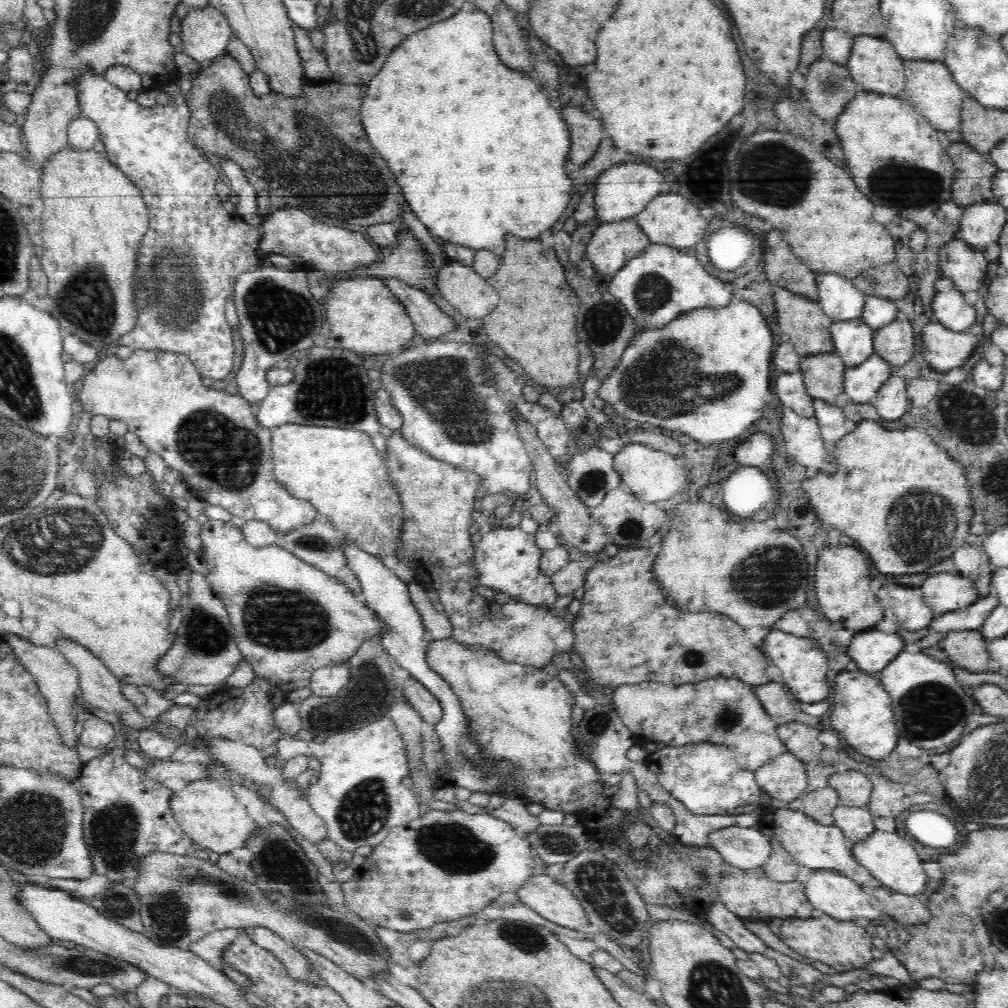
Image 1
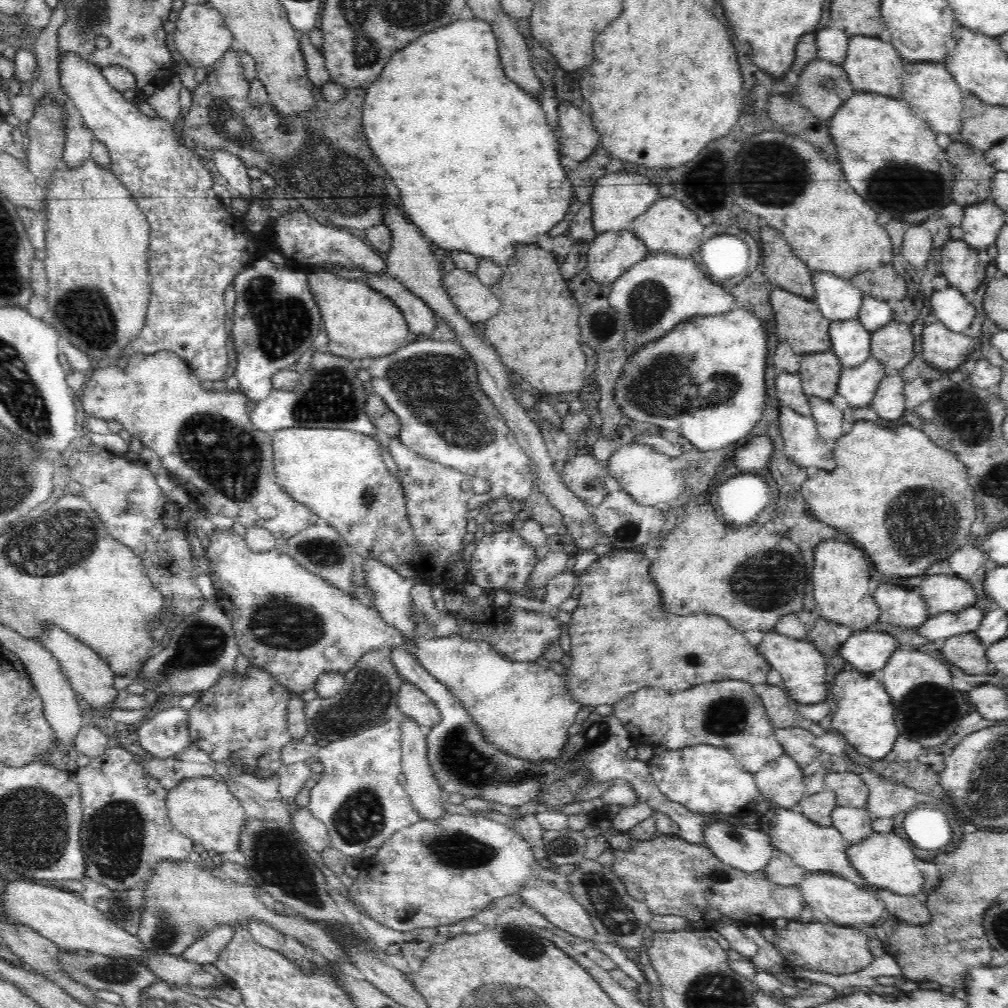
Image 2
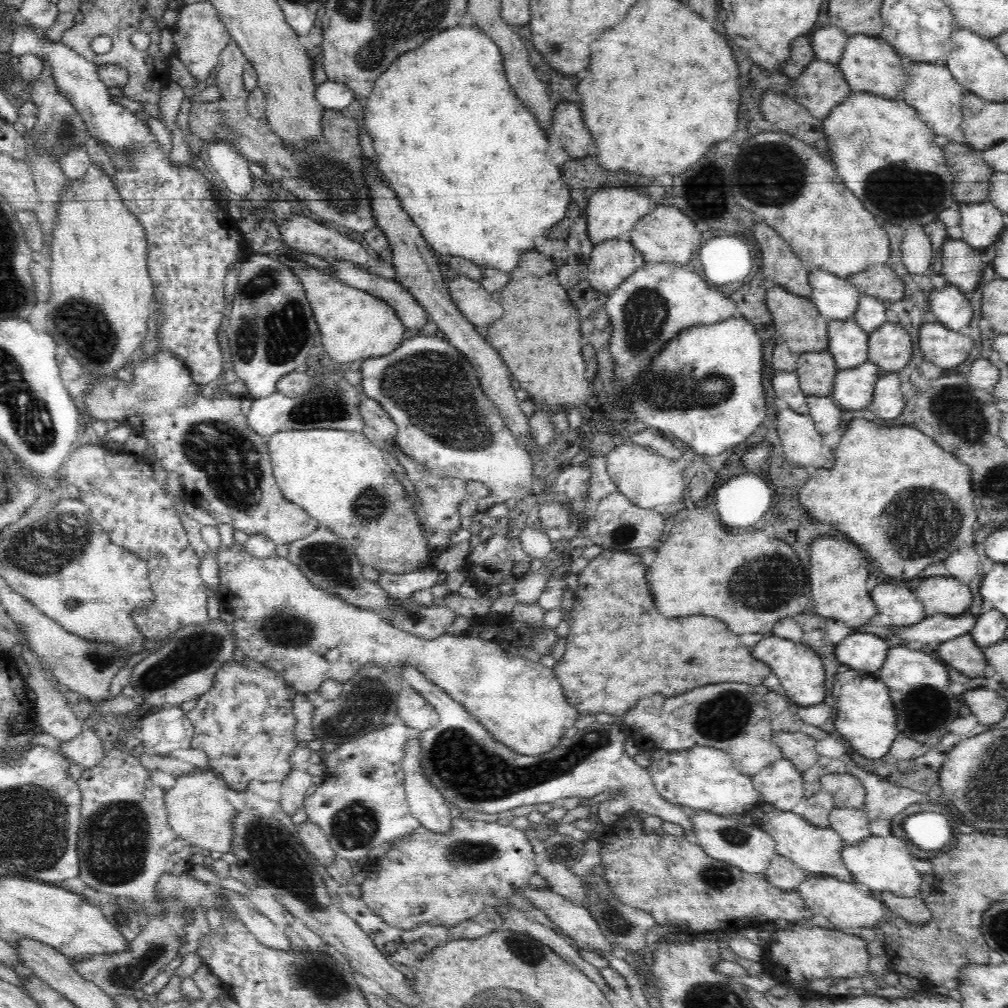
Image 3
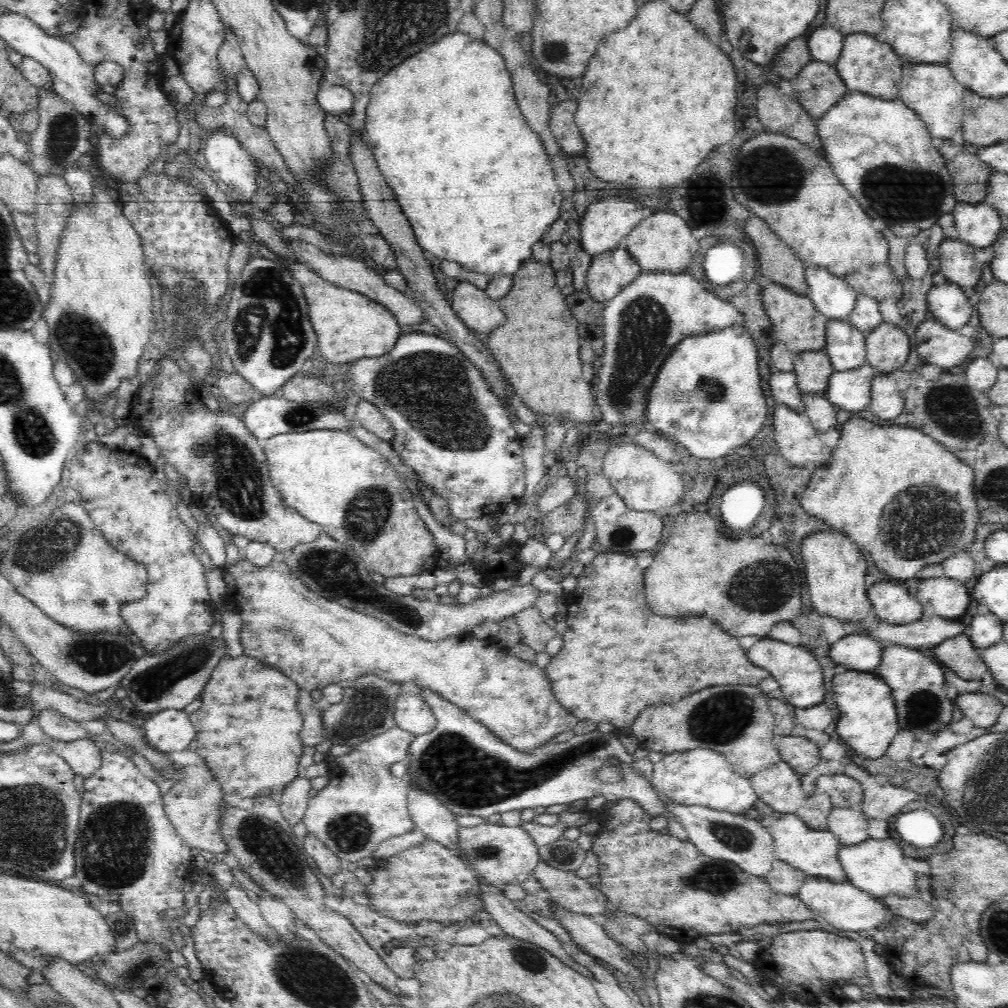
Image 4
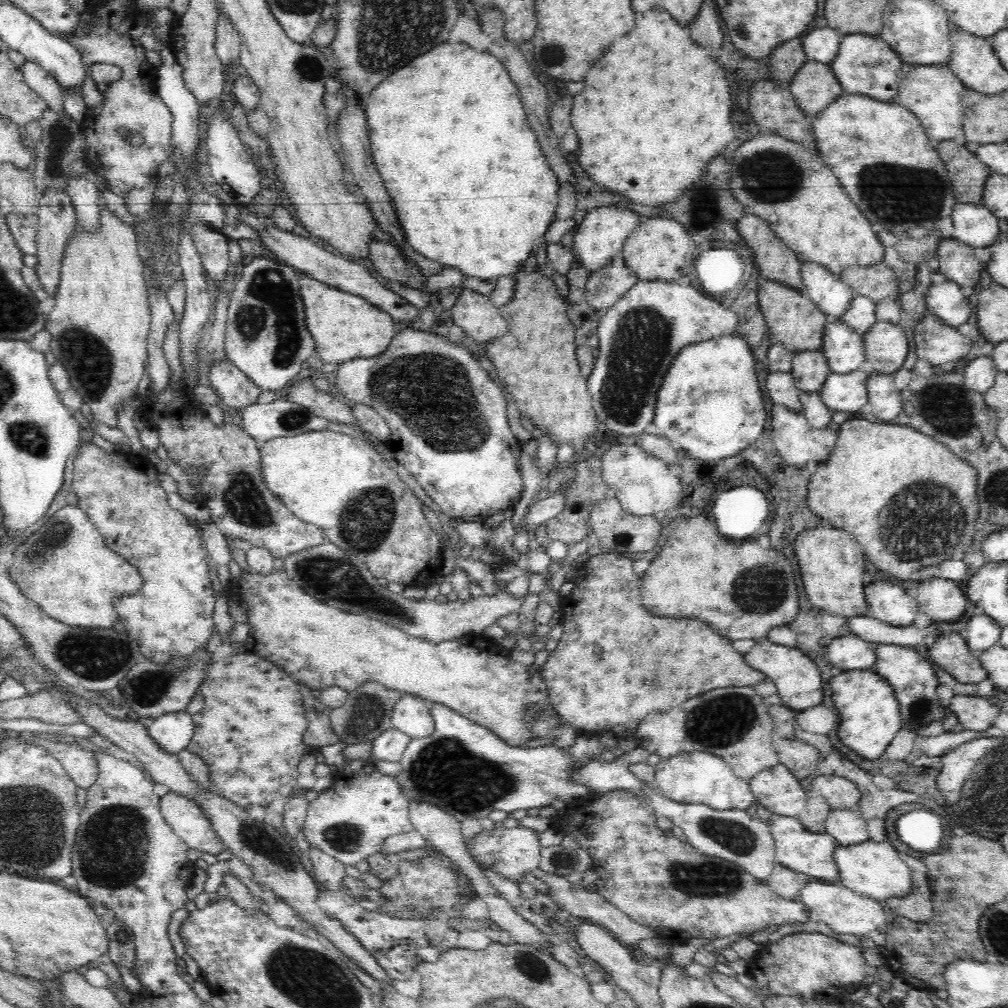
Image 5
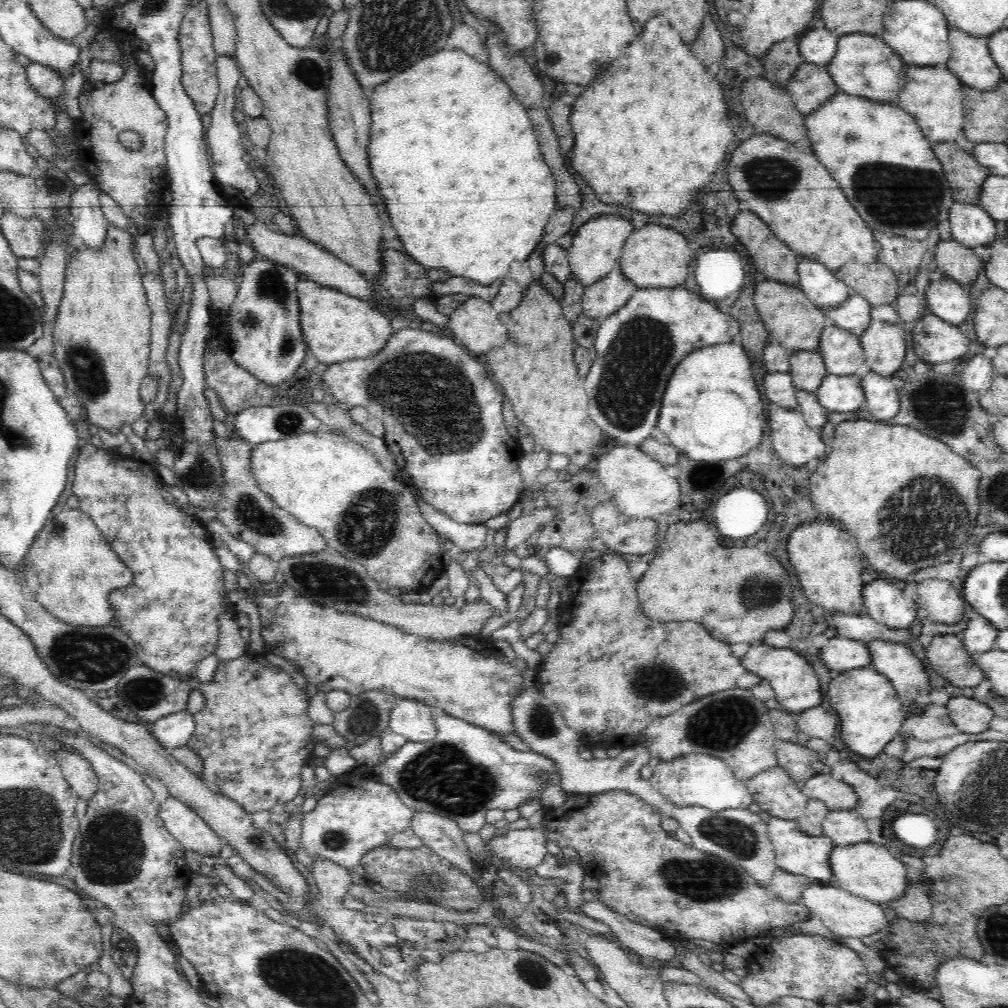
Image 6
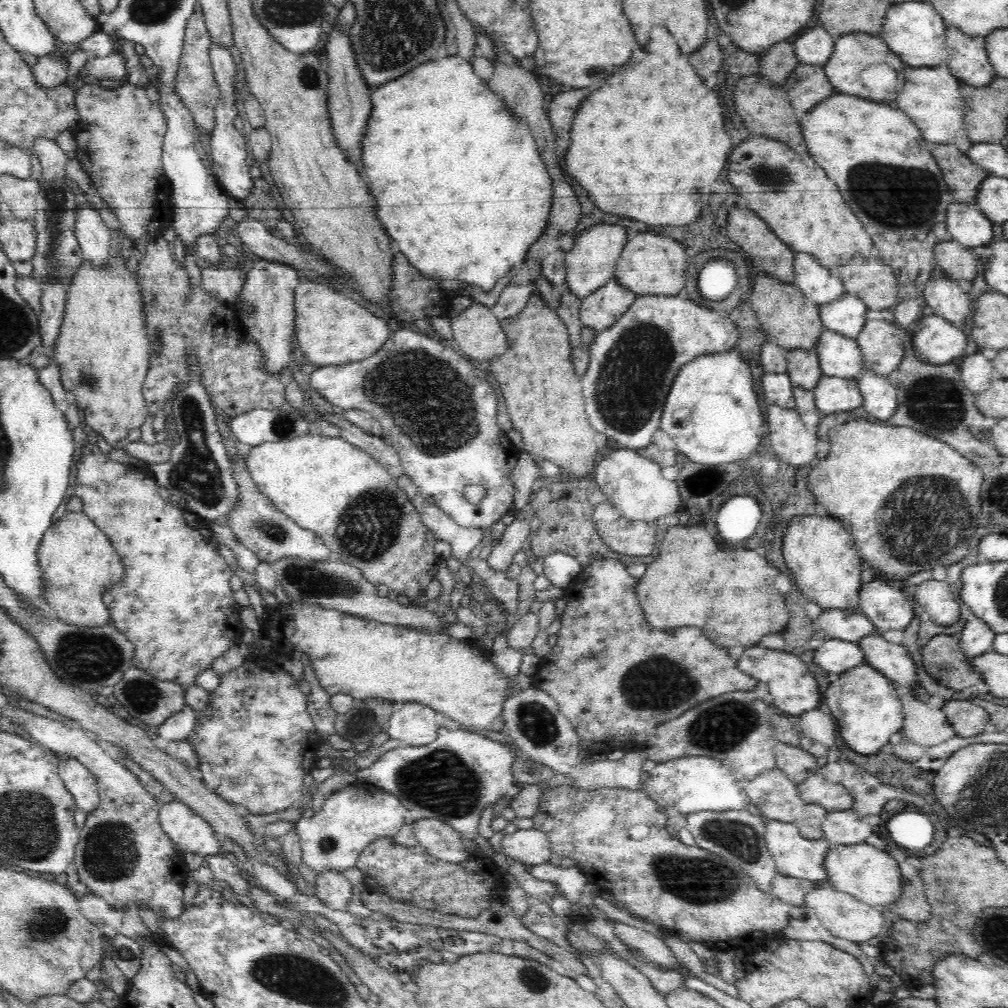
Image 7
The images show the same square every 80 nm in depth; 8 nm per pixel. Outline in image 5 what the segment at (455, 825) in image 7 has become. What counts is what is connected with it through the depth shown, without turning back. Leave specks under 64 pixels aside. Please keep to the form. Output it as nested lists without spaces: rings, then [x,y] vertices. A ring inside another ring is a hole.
[[[434,702],[430,712],[435,722],[435,731],[430,736],[414,738],[408,743],[404,754],[397,760],[402,770],[393,776],[410,802],[433,804],[461,823],[466,818],[476,818],[482,822],[492,810],[512,813],[514,810],[548,806],[555,798],[568,803],[594,794],[592,788],[573,784],[571,776],[576,767],[595,762],[592,756],[604,751],[598,736],[579,735],[570,748],[517,747],[509,745],[484,725],[468,720],[443,704]]]

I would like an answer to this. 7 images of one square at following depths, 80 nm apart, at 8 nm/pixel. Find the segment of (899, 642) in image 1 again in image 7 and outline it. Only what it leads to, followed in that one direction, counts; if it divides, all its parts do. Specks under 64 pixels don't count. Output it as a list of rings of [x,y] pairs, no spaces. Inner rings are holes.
[[[825,639],[820,648],[814,650],[813,662],[826,672],[840,674],[864,663],[864,651],[857,642],[840,639]]]

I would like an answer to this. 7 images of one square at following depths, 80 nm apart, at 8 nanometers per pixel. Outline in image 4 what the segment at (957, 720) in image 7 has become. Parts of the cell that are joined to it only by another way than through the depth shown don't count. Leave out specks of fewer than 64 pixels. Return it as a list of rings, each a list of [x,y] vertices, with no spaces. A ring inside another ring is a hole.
[[[981,692],[959,694],[954,703],[960,708],[963,716],[972,720],[976,728],[992,726],[1004,708],[992,694]]]

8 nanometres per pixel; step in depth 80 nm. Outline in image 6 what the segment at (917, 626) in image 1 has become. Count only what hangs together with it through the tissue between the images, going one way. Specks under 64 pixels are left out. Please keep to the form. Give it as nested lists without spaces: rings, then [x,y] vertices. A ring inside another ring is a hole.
[[[874,578],[862,587],[863,605],[868,616],[888,628],[907,630],[916,620],[918,604],[904,595],[904,579]]]

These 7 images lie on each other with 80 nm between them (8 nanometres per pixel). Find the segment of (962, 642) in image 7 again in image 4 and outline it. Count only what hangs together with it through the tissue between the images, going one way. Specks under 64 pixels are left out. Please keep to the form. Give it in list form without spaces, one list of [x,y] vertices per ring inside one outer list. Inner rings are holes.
[[[990,612],[974,617],[964,634],[978,650],[981,650],[1002,641],[1003,628],[1004,622]]]

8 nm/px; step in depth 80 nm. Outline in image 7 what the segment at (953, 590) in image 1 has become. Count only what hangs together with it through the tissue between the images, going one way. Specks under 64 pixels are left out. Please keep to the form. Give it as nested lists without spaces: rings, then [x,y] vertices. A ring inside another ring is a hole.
[[[931,579],[920,583],[911,599],[920,615],[935,623],[954,624],[960,620],[960,604],[946,580]]]

